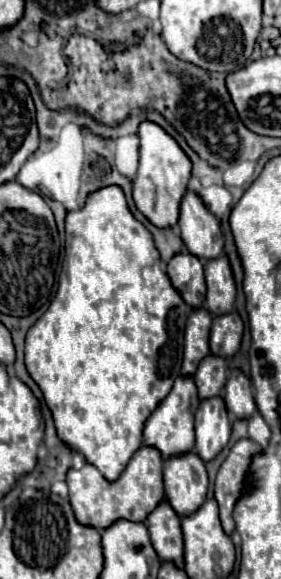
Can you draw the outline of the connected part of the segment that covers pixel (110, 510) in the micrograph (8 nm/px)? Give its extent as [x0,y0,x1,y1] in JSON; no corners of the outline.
[66,445,164,529]

